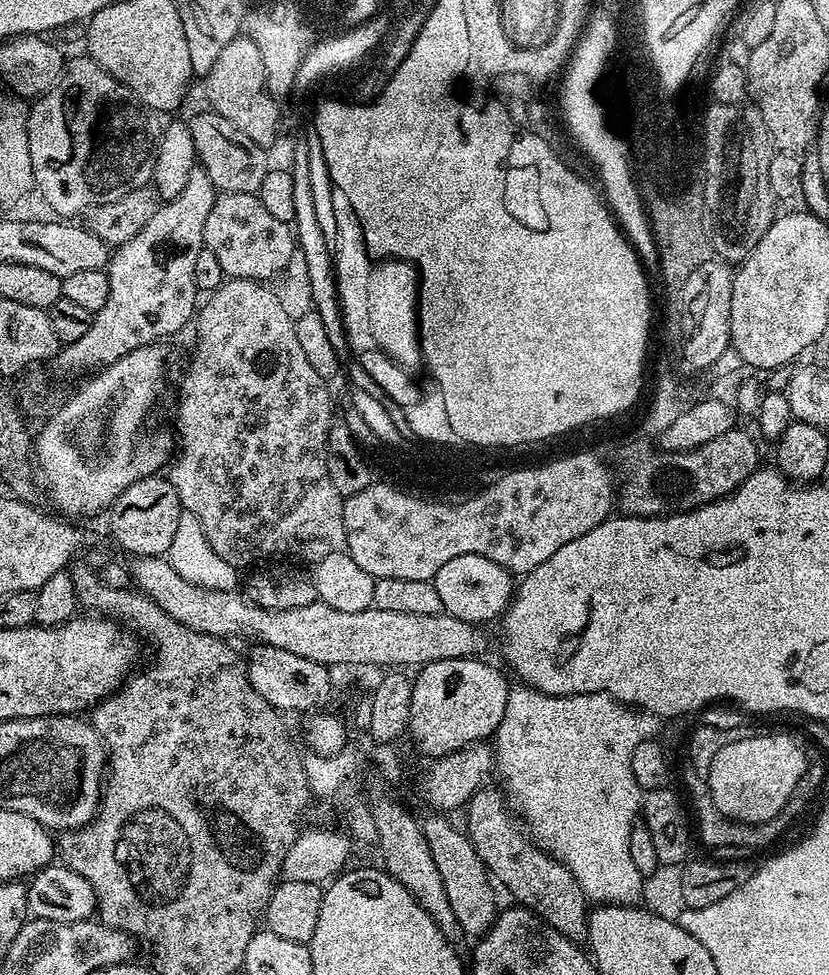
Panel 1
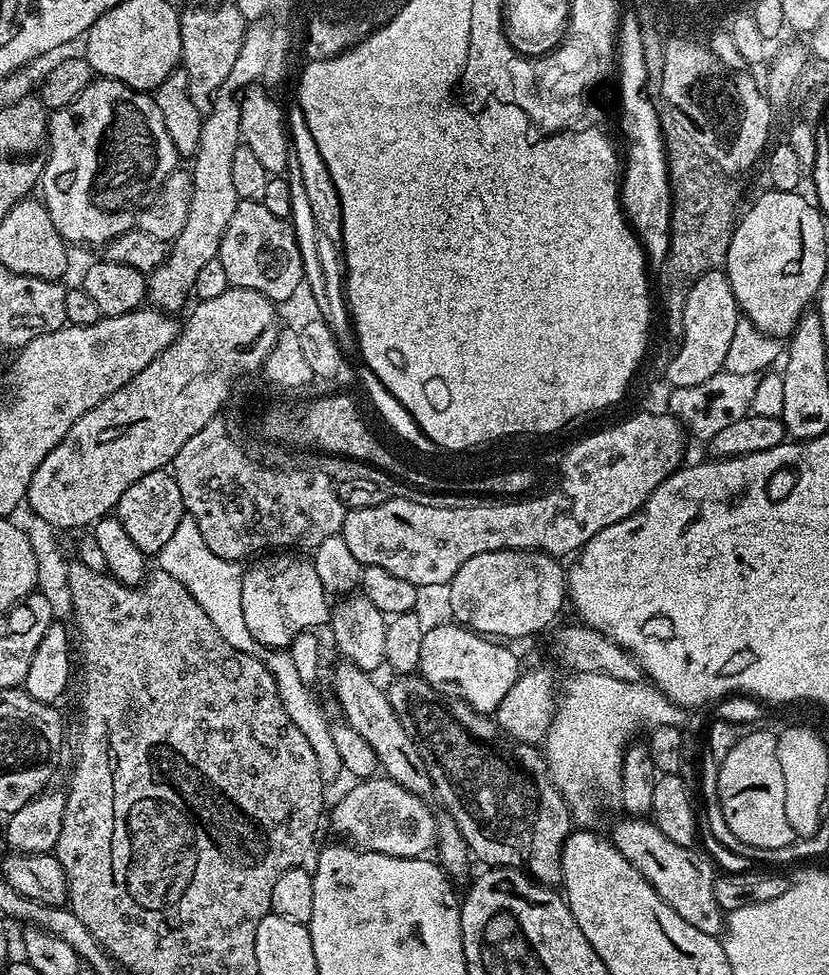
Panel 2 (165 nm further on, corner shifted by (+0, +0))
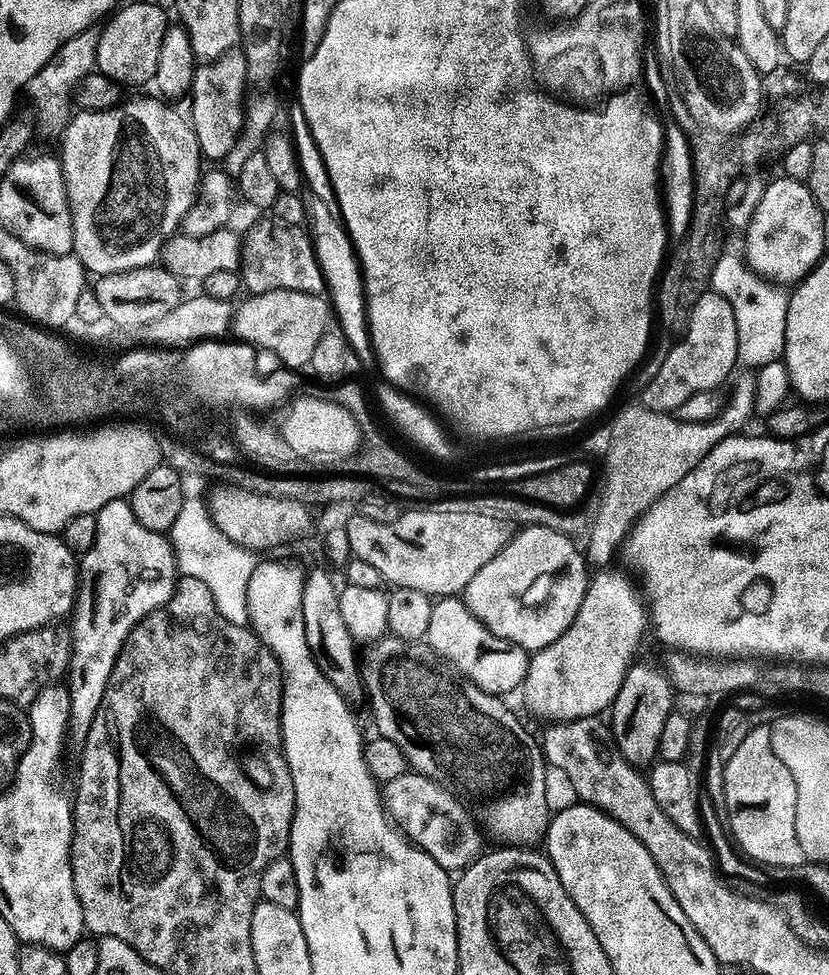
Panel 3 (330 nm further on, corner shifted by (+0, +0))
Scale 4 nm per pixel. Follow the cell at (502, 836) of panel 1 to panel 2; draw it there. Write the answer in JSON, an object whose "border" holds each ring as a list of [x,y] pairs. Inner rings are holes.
{"border":[[[404,674],[392,685],[387,685],[388,701],[390,706],[394,706],[394,714],[398,714],[398,718],[402,722],[402,726],[406,730],[406,734],[410,734],[410,738],[414,742],[414,746],[418,746],[418,754],[422,754],[422,762],[426,762],[426,770],[432,779],[432,790],[435,799],[440,799],[443,811],[458,826],[458,830],[462,834],[462,838],[468,844],[468,851],[473,857],[476,856],[484,863],[484,866],[494,868],[518,868],[521,872],[532,877],[538,884],[547,884],[556,886],[563,881],[562,874],[562,852],[564,843],[569,832],[574,828],[574,817],[568,807],[568,801],[564,799],[560,789],[557,788],[552,776],[548,772],[547,759],[539,747],[535,744],[524,744],[520,740],[509,740],[501,732],[500,727],[491,715],[475,712],[464,700],[455,698],[445,698],[441,693],[436,692],[431,686],[424,681],[423,676],[419,674]]]}

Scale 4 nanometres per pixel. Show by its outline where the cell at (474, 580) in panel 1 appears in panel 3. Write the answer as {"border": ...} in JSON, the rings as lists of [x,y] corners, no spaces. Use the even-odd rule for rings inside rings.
{"border":[[[533,524],[521,527],[517,532],[520,532],[517,536],[516,533],[509,535],[494,558],[490,558],[490,562],[486,562],[474,578],[470,578],[462,599],[487,628],[498,634],[498,638],[506,638],[531,654],[550,646],[550,642],[554,642],[554,638],[558,638],[568,629],[570,622],[574,622],[574,614],[578,614],[578,606],[582,606],[582,598],[588,589],[590,568],[585,553],[576,549],[577,541],[571,536]]]}

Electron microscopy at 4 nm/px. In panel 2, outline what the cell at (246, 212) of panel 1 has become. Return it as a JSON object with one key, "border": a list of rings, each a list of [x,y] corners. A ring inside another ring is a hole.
{"border":[[[237,199],[234,215],[230,217],[230,226],[226,226],[226,234],[222,234],[218,259],[226,270],[226,278],[231,287],[258,291],[273,302],[286,300],[294,290],[301,290],[304,284],[304,263],[298,250],[295,228],[288,220],[278,218],[278,214],[270,214],[270,210],[266,210],[266,206],[259,200]]]}

